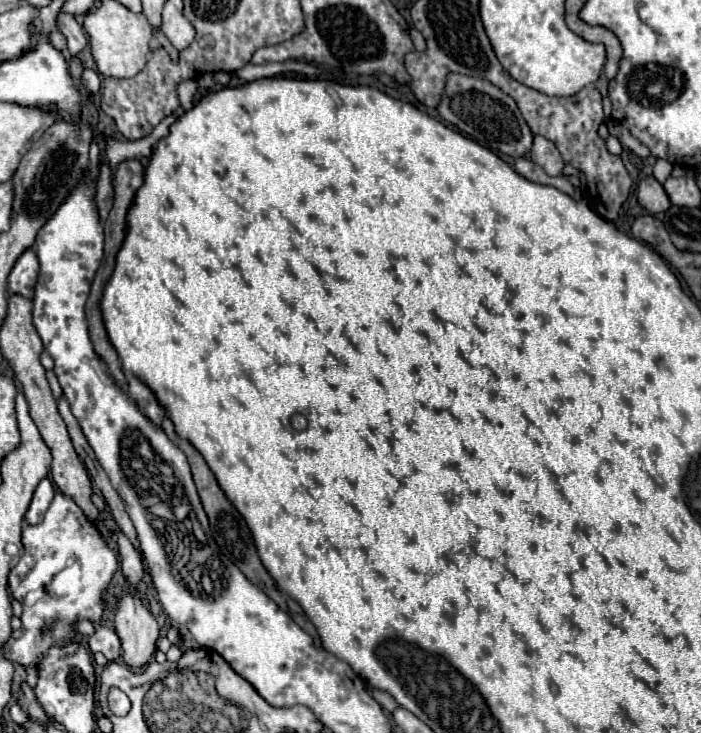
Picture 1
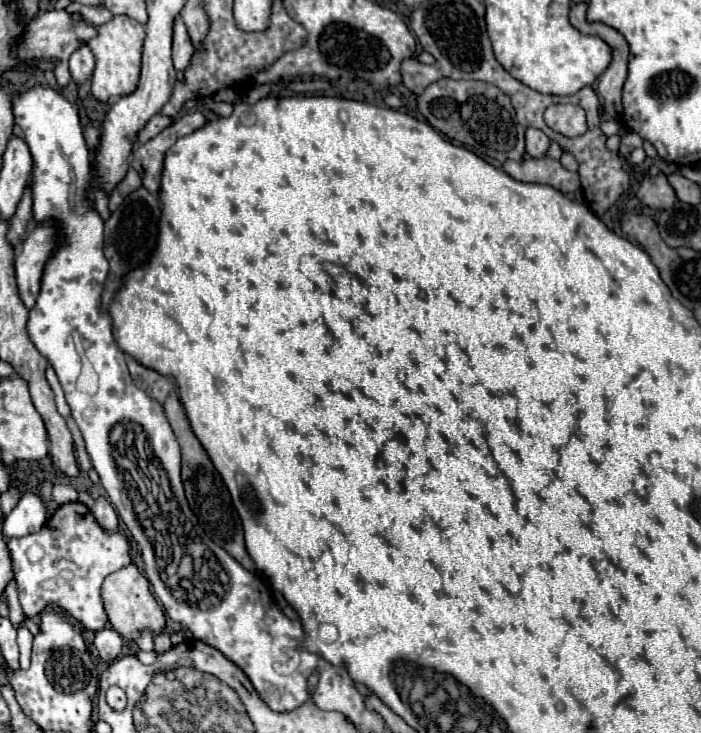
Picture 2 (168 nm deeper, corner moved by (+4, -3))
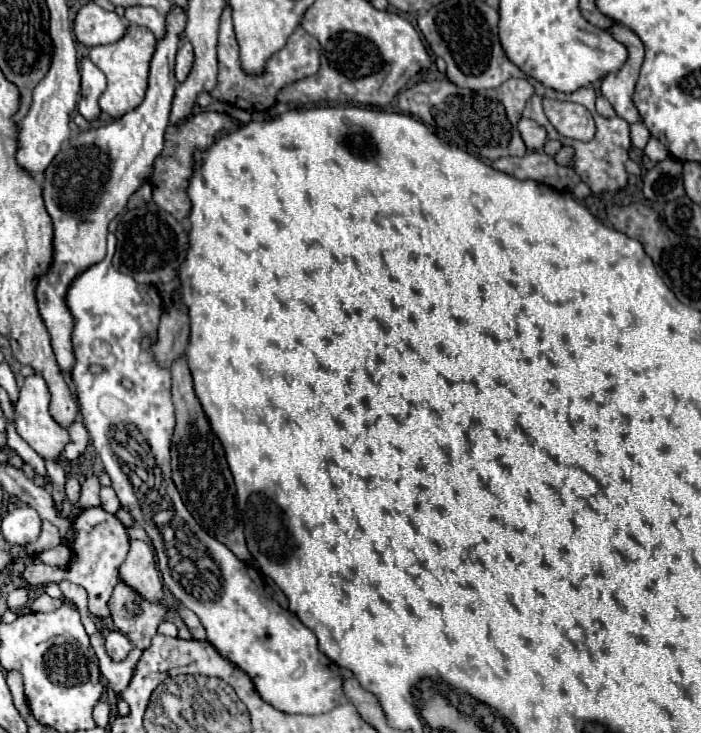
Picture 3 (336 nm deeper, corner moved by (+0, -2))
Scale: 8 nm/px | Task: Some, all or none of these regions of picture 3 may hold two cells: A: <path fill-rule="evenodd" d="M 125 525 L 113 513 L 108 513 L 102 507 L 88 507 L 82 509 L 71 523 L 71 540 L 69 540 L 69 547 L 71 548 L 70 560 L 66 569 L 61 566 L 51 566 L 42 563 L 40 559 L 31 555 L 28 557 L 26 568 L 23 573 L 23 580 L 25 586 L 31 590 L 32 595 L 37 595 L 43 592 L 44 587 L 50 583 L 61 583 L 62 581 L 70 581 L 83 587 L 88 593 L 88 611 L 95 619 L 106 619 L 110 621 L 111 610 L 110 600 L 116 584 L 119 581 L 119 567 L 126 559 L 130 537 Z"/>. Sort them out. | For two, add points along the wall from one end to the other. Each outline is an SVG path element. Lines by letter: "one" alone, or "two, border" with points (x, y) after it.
A: one

